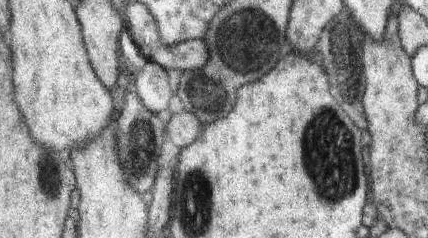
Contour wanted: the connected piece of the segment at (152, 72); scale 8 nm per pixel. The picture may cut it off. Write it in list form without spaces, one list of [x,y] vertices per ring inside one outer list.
[[[146,61],[139,72],[136,72],[137,95],[156,114],[168,109],[173,96],[167,72],[168,70],[154,61]]]

